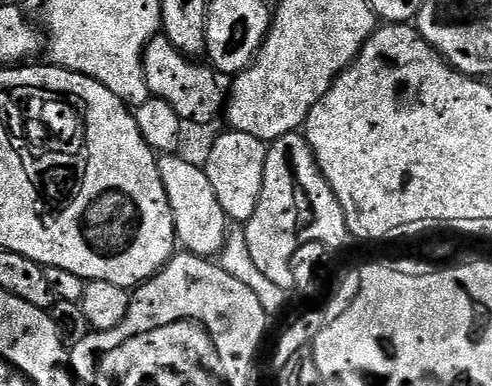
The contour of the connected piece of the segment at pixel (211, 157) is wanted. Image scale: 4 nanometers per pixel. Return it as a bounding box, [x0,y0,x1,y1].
[204,129,267,225]

